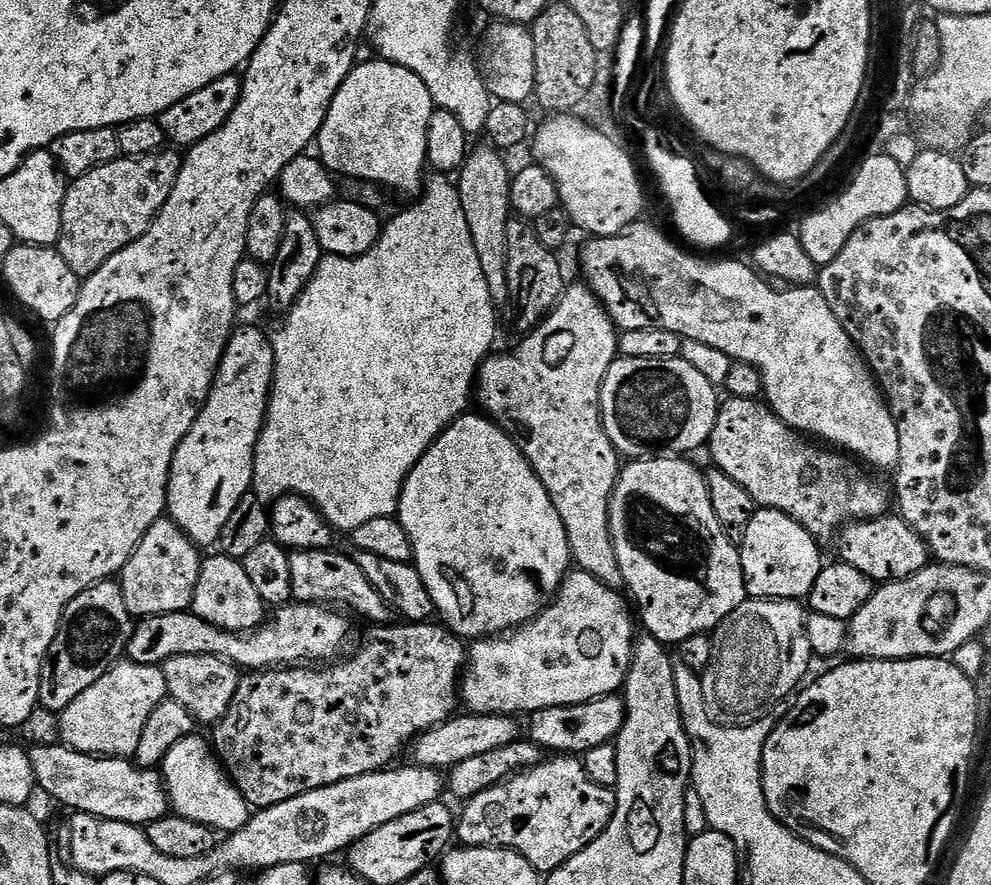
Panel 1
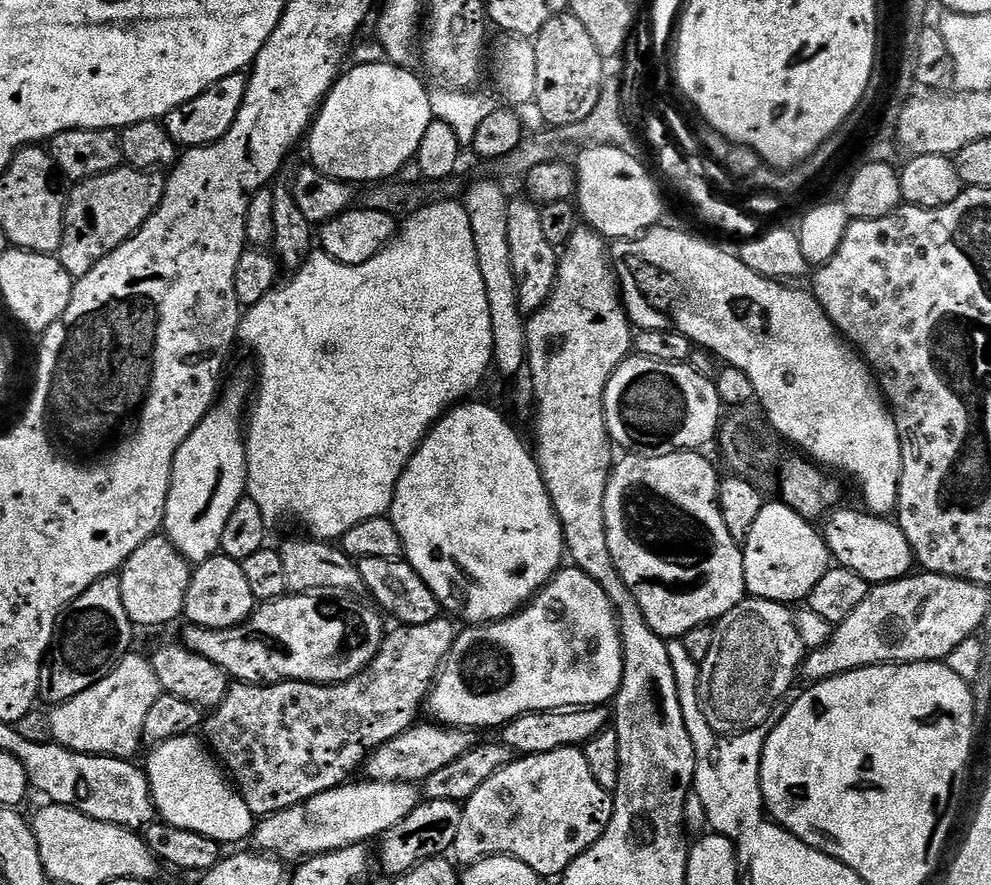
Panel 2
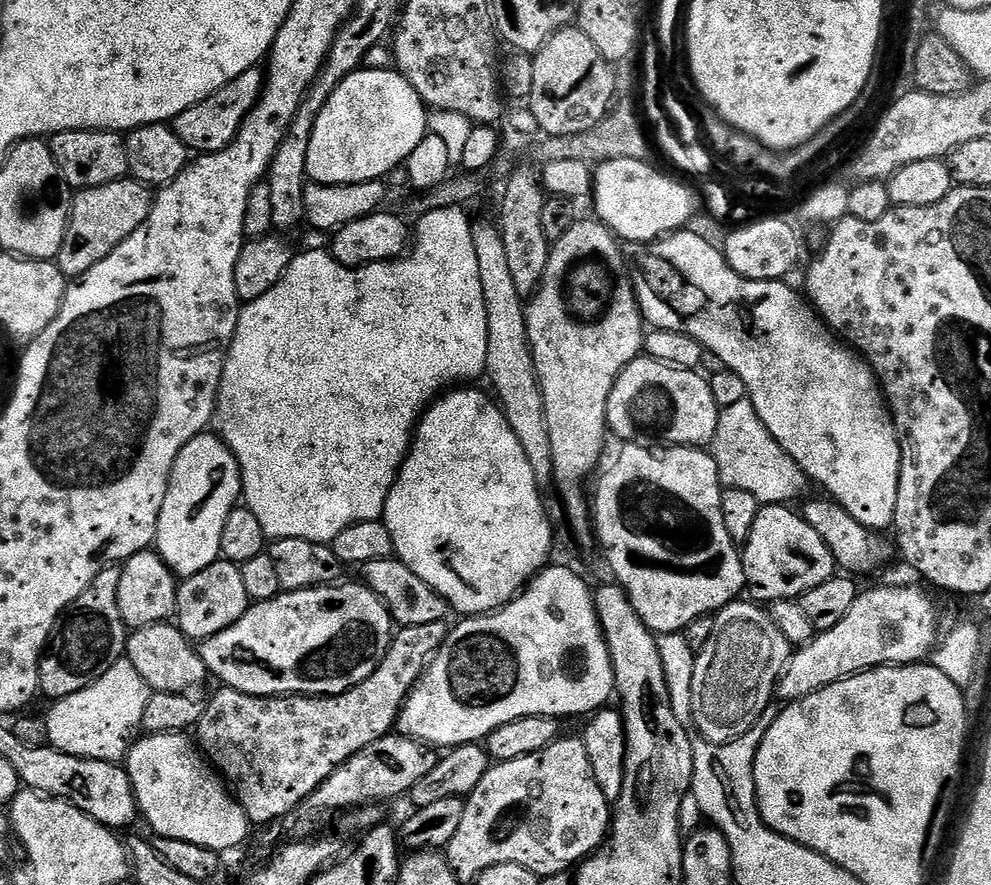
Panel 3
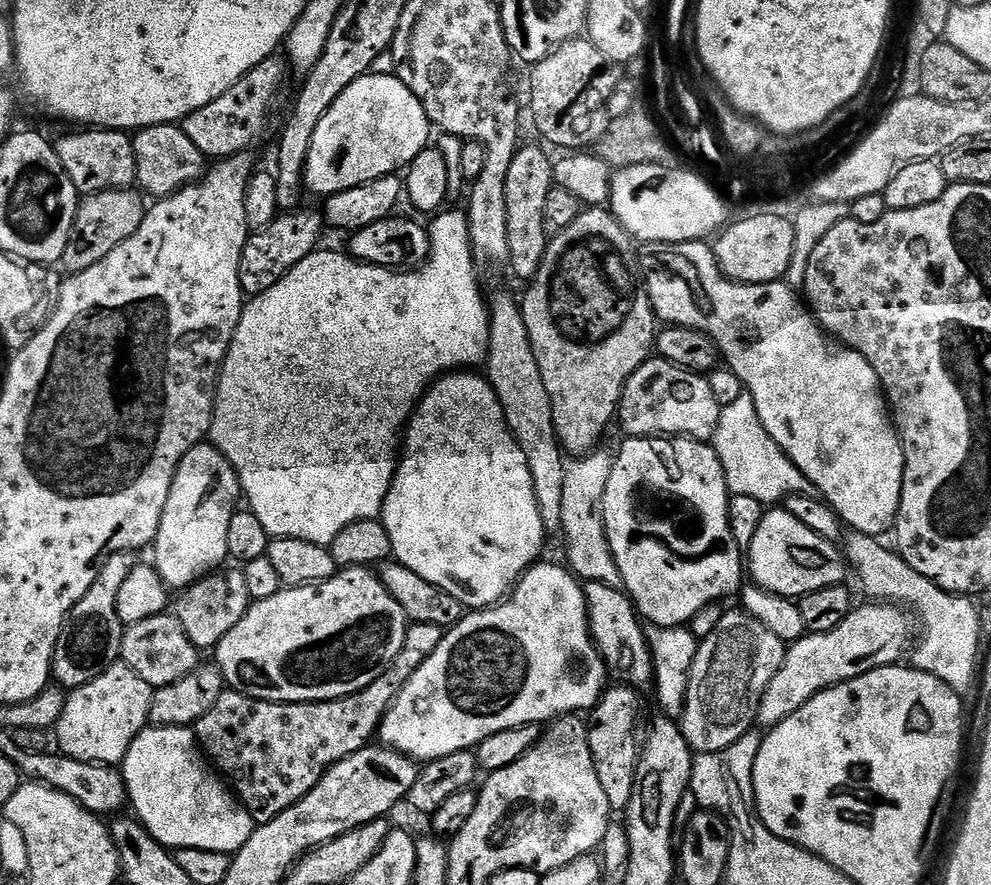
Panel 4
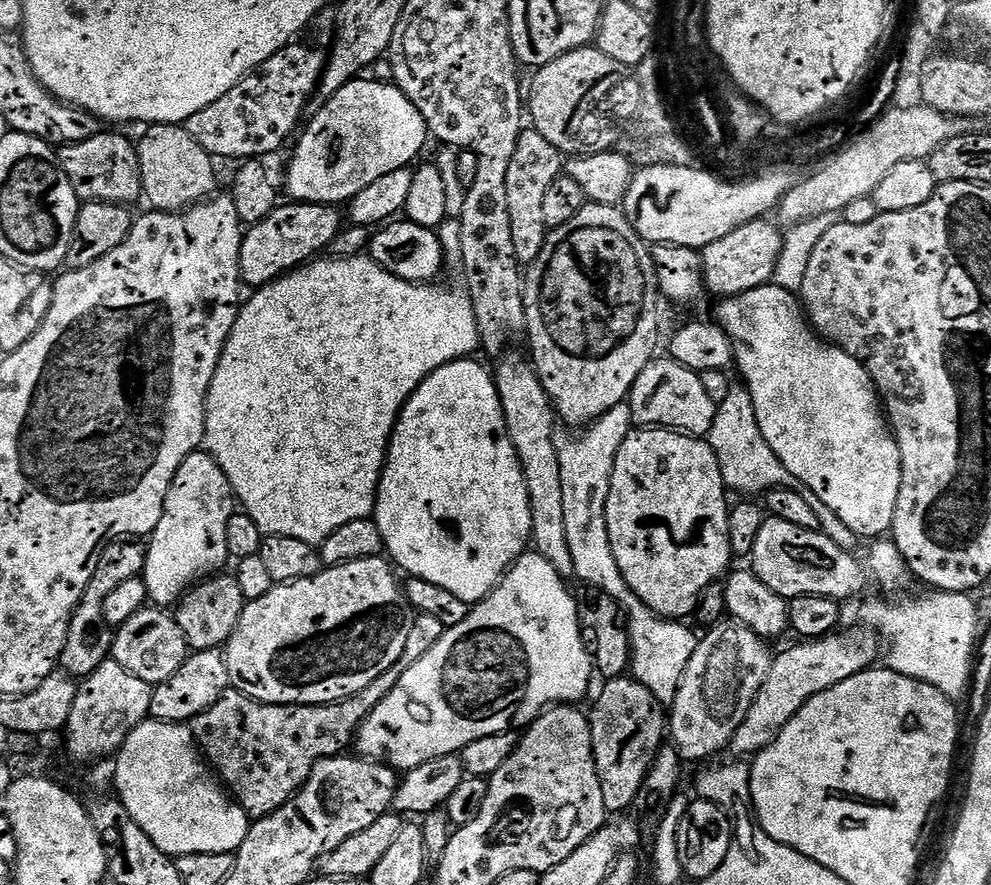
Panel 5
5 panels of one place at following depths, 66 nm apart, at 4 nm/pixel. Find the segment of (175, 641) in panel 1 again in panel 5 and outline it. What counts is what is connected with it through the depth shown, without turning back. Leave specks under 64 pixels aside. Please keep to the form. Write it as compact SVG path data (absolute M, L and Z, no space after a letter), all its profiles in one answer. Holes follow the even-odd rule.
M380 556L362 558L361 560L352 560L348 564L334 564L325 567L310 580L296 580L292 584L277 584L272 587L270 594L257 600L247 601L242 610L242 618L238 618L238 626L234 630L234 634L222 649L231 687L235 691L241 692L243 696L260 701L261 704L294 705L333 704L366 690L366 686L370 686L370 682L374 682L374 678L386 674L386 670L390 670L390 666L394 666L394 662L398 662L398 658L402 658L402 649L406 646L406 638L412 629L414 612L408 603L408 597L404 595L401 581L399 579L396 581L395 575L397 576L397 573L387 559Z

